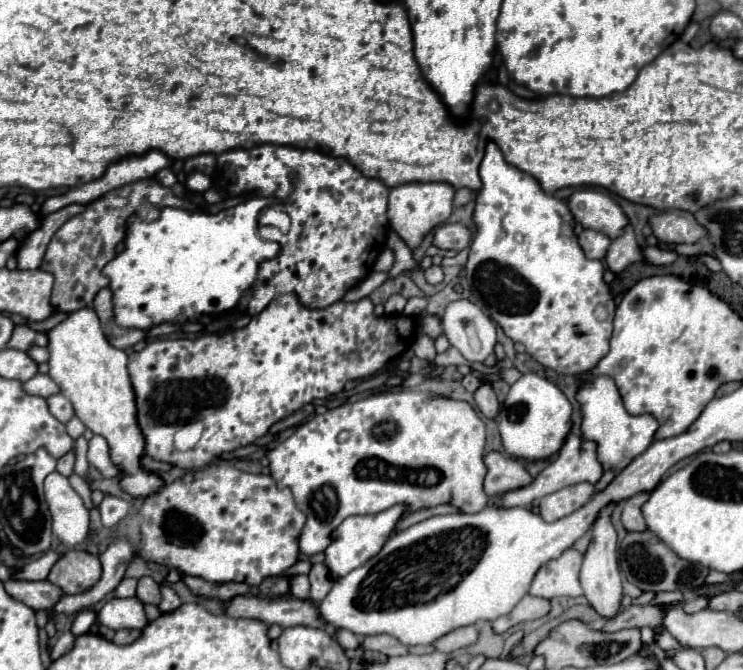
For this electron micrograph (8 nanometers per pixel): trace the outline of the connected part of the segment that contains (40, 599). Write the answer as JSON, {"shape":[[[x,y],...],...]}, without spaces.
{"shape":[[[6,580],[4,590],[12,594],[18,602],[24,602],[26,606],[32,606],[32,610],[50,610],[54,602],[62,596],[62,590],[48,580],[42,582],[24,582],[24,580]]]}

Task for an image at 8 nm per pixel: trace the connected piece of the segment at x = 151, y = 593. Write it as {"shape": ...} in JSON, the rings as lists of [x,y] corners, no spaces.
{"shape":[[[142,578],[142,602],[144,604],[160,604],[162,594],[160,594],[160,586],[150,578]]]}

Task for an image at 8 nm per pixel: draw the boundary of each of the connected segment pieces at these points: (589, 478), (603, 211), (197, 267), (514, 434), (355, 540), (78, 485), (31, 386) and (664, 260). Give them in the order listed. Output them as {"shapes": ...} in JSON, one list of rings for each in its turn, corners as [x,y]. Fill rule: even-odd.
{"shapes":[[[[570,434],[566,438],[558,458],[540,476],[536,476],[534,482],[528,488],[508,492],[502,498],[496,498],[494,504],[496,506],[508,506],[508,508],[510,506],[528,506],[528,504],[532,504],[532,500],[542,498],[546,494],[552,494],[552,492],[556,492],[560,488],[566,488],[566,486],[572,486],[572,484],[580,484],[580,482],[596,484],[600,480],[600,474],[604,474],[604,468],[600,466],[600,462],[596,462],[596,442],[580,442],[578,436]]],[[[592,187],[580,189],[568,200],[568,206],[576,222],[580,222],[584,228],[598,230],[602,234],[608,234],[608,238],[616,240],[630,224],[624,210],[618,206],[616,200],[604,194],[604,190]]],[[[250,198],[218,214],[164,208],[160,218],[154,222],[142,222],[132,216],[128,222],[124,252],[120,252],[102,270],[110,278],[116,324],[124,328],[150,328],[160,322],[184,322],[196,320],[202,314],[220,314],[232,310],[240,294],[256,280],[258,264],[266,258],[274,258],[280,250],[276,242],[262,240],[258,234],[260,210],[268,204],[274,202],[268,198]]],[[[522,374],[522,378],[512,384],[504,406],[500,408],[500,422],[498,430],[502,436],[504,450],[526,462],[548,460],[550,456],[560,450],[560,442],[572,430],[572,404],[564,396],[564,392],[552,384],[550,380],[538,374]]],[[[392,506],[384,512],[378,514],[368,514],[368,516],[350,516],[346,518],[336,530],[334,530],[334,542],[324,550],[326,554],[326,566],[330,570],[332,578],[340,578],[344,574],[348,574],[350,570],[362,566],[366,560],[370,560],[374,554],[380,552],[380,548],[384,546],[384,542],[388,540],[392,528],[396,526],[396,522],[400,520],[402,512],[406,510],[406,506]]],[[[72,474],[69,477],[69,482],[72,488],[79,493],[80,497],[84,501],[84,505],[87,509],[94,508],[94,504],[91,500],[91,489],[89,488],[87,482],[82,477]]],[[[36,374],[28,382],[24,382],[24,390],[28,394],[36,394],[36,396],[42,396],[42,398],[48,398],[48,396],[60,392],[56,382],[52,382],[52,378],[48,374]]],[[[648,246],[648,248],[644,248],[642,252],[644,252],[644,260],[650,262],[650,264],[656,264],[656,266],[672,264],[672,262],[678,258],[678,254],[676,254],[674,250],[662,250],[662,248],[658,248],[658,246],[654,246],[654,248]]]]}

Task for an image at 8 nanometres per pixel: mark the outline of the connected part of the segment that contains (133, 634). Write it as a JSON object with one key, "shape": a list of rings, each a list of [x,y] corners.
{"shape":[[[116,630],[114,634],[114,644],[130,644],[140,636],[140,630]]]}

